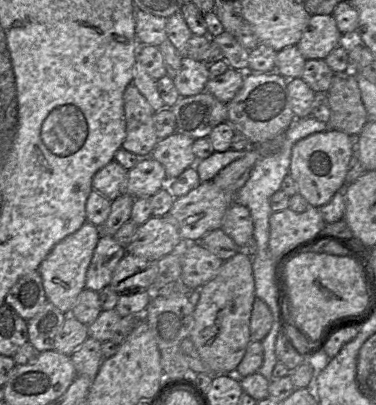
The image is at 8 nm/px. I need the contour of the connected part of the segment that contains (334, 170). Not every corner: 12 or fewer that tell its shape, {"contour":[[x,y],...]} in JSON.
{"contour":[[327,129],[293,146],[289,174],[310,206],[345,188],[354,139]]}

